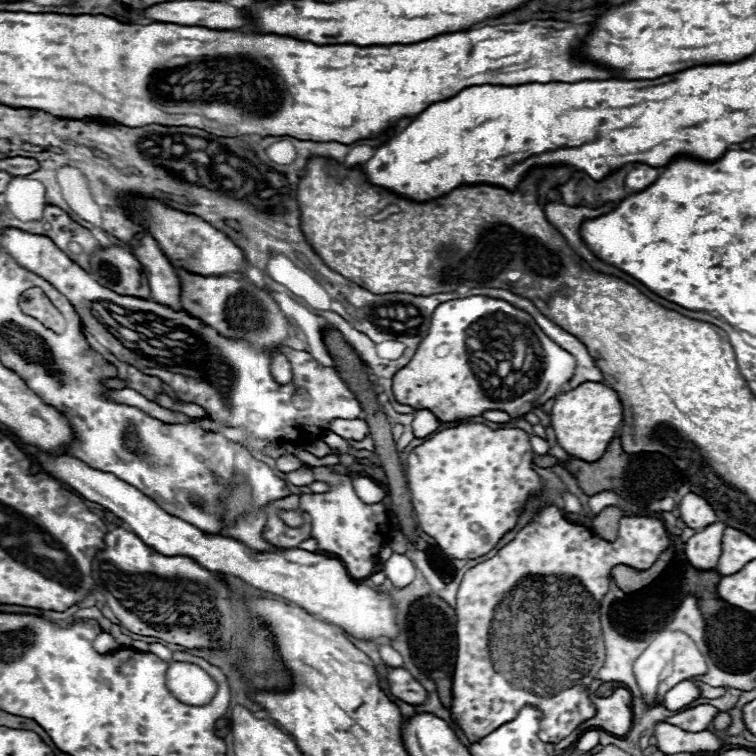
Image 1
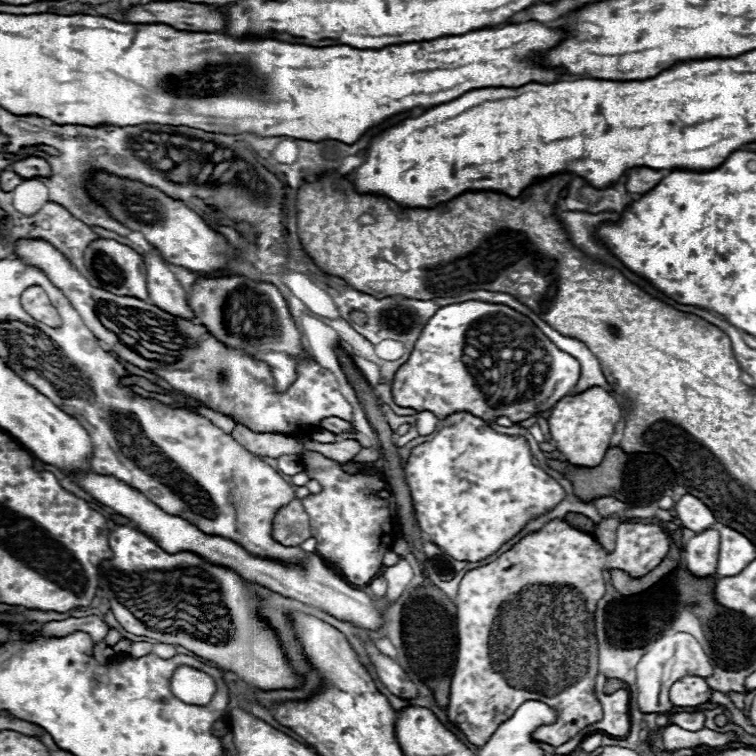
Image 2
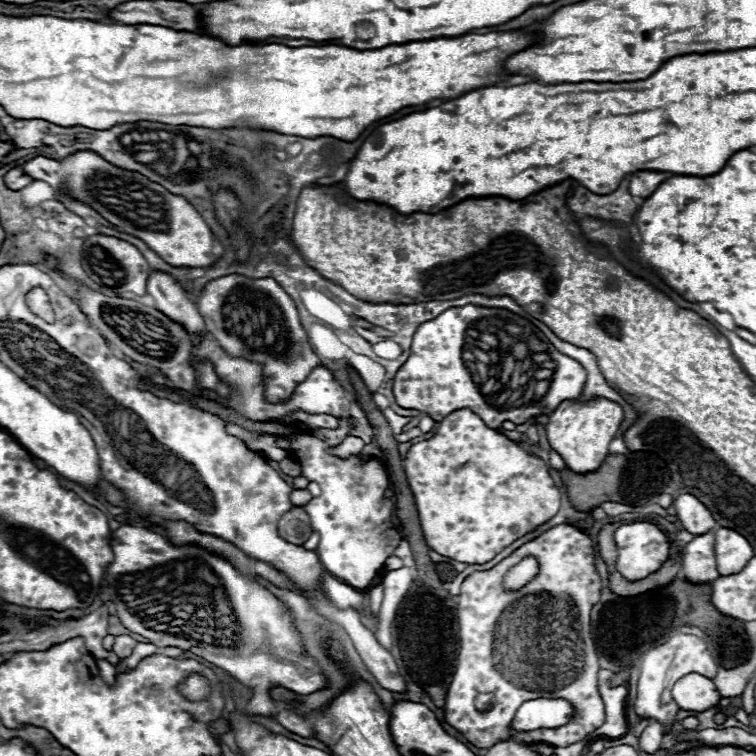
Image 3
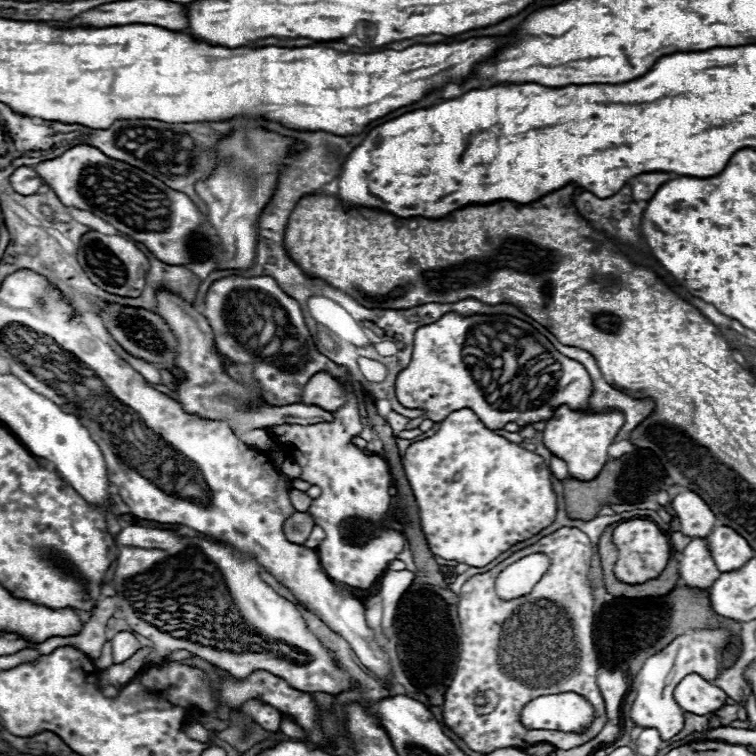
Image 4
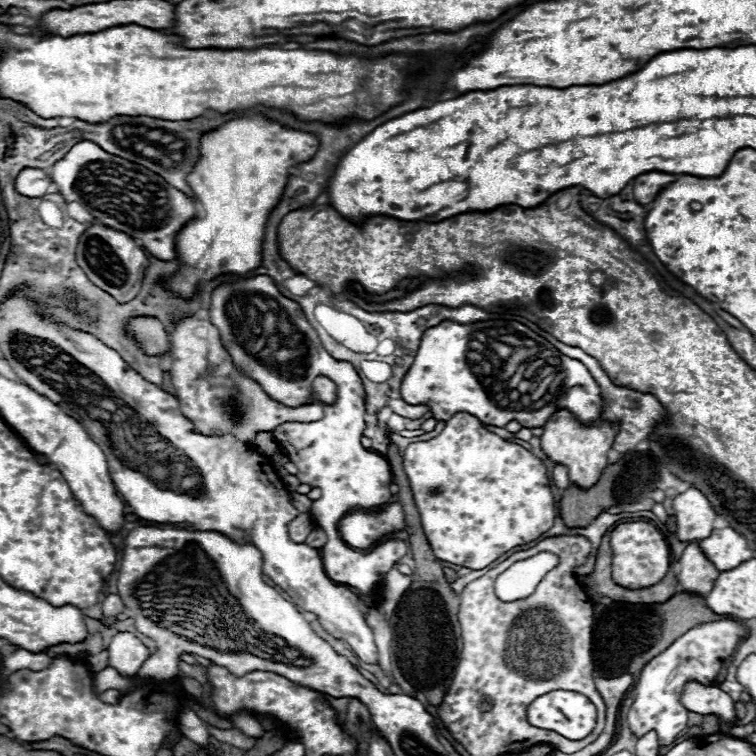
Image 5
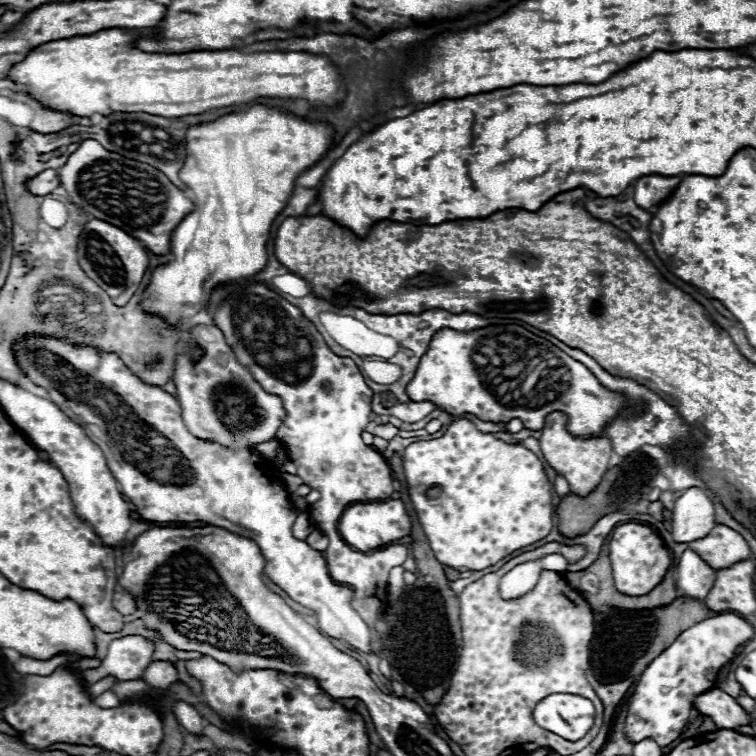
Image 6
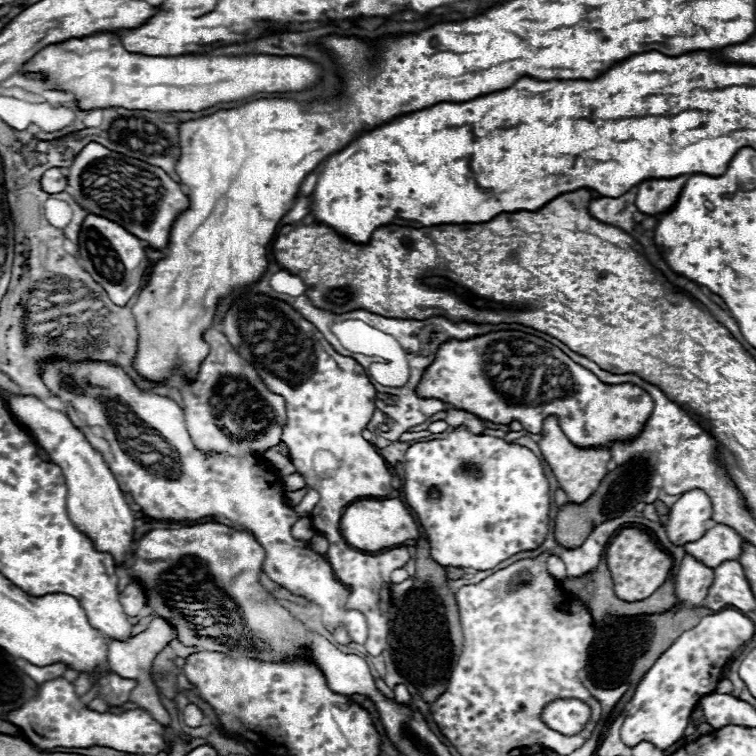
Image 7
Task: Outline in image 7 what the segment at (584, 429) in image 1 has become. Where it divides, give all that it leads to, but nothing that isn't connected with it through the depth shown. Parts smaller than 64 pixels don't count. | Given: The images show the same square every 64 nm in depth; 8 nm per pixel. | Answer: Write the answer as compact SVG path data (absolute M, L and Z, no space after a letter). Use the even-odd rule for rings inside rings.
M548 416L544 420L544 428L542 428L540 434L542 434L542 438L538 442L540 452L542 452L544 460L548 462L548 466L552 468L554 476L558 478L558 484L566 490L568 500L572 500L572 502L588 500L608 472L606 464L610 460L610 450L608 448L580 448L580 446L572 444L566 438L566 434L562 432L560 422L558 422L556 416Z

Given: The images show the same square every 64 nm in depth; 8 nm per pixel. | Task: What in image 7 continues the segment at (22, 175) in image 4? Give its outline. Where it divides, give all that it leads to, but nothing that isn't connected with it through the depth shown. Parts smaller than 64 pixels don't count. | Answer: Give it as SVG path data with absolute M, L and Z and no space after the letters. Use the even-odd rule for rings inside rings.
M50 168L50 170L46 170L42 180L40 180L40 186L48 194L62 192L64 186L66 186L66 170L64 168Z

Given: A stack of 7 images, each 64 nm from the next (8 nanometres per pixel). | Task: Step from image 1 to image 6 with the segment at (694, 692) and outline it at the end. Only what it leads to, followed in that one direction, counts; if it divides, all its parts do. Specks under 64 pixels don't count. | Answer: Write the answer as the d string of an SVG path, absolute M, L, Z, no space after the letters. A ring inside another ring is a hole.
M720 688L696 694L696 698L692 700L692 708L696 708L704 716L710 716L718 728L734 730L736 726L748 724L748 712L744 712L736 704L736 700Z

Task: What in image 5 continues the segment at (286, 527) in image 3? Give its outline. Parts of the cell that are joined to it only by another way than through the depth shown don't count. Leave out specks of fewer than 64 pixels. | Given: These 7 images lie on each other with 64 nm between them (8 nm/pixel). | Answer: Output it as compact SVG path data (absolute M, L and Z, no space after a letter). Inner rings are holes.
M298 514L290 524L288 524L288 536L294 540L294 542L304 542L306 536L314 530L316 522L312 518L312 514Z

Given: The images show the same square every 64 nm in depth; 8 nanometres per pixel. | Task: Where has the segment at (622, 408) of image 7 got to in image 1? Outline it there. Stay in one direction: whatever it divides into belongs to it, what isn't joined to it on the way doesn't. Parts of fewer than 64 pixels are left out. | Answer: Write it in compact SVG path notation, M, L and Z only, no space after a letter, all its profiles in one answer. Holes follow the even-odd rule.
M470 296L444 302L434 310L430 330L418 344L414 358L394 374L394 396L400 404L416 410L428 408L442 422L480 416L490 408L504 410L510 416L522 416L536 404L558 396L558 388L574 374L574 364L574 356L550 340L528 312L500 298Z

